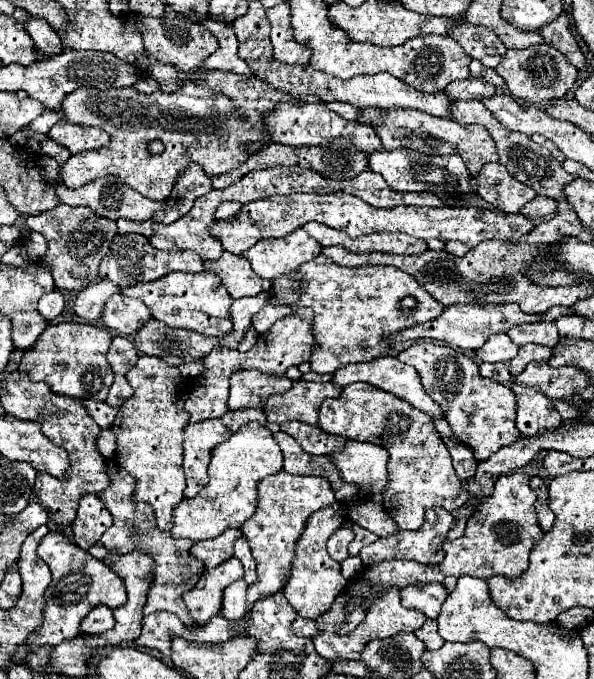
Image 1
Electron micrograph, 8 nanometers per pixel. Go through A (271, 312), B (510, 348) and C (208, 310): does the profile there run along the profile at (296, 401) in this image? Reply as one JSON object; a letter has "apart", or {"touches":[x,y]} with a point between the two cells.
{"A":"apart","B":"apart","C":"apart"}

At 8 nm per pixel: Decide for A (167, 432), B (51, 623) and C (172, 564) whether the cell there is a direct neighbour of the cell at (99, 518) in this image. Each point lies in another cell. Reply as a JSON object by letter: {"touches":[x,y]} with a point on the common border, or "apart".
{"A":"apart","B":{"touches":[80,547]},"C":{"touches":[108,511]}}

